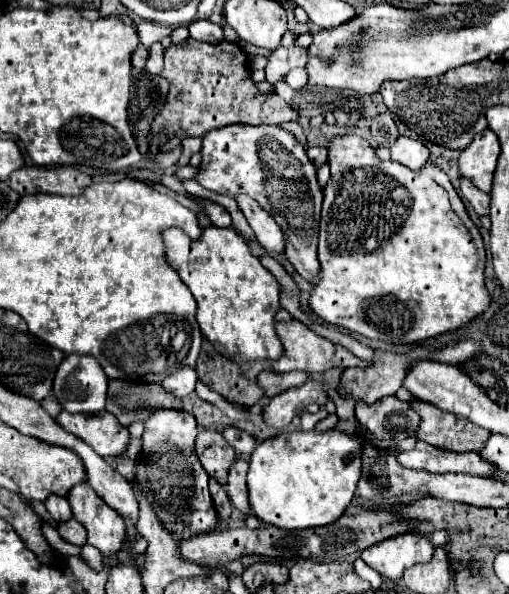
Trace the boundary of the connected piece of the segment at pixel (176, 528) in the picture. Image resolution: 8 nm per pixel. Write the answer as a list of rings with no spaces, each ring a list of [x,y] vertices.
[[[159,409],[145,421],[141,457],[135,467],[133,487],[147,491],[147,499],[151,499],[155,515],[159,515],[159,521],[175,537],[177,543],[187,541],[195,535],[211,533],[219,525],[219,517],[215,505],[211,503],[207,487],[209,475],[195,455],[195,437],[197,421],[193,415],[175,409]]]

